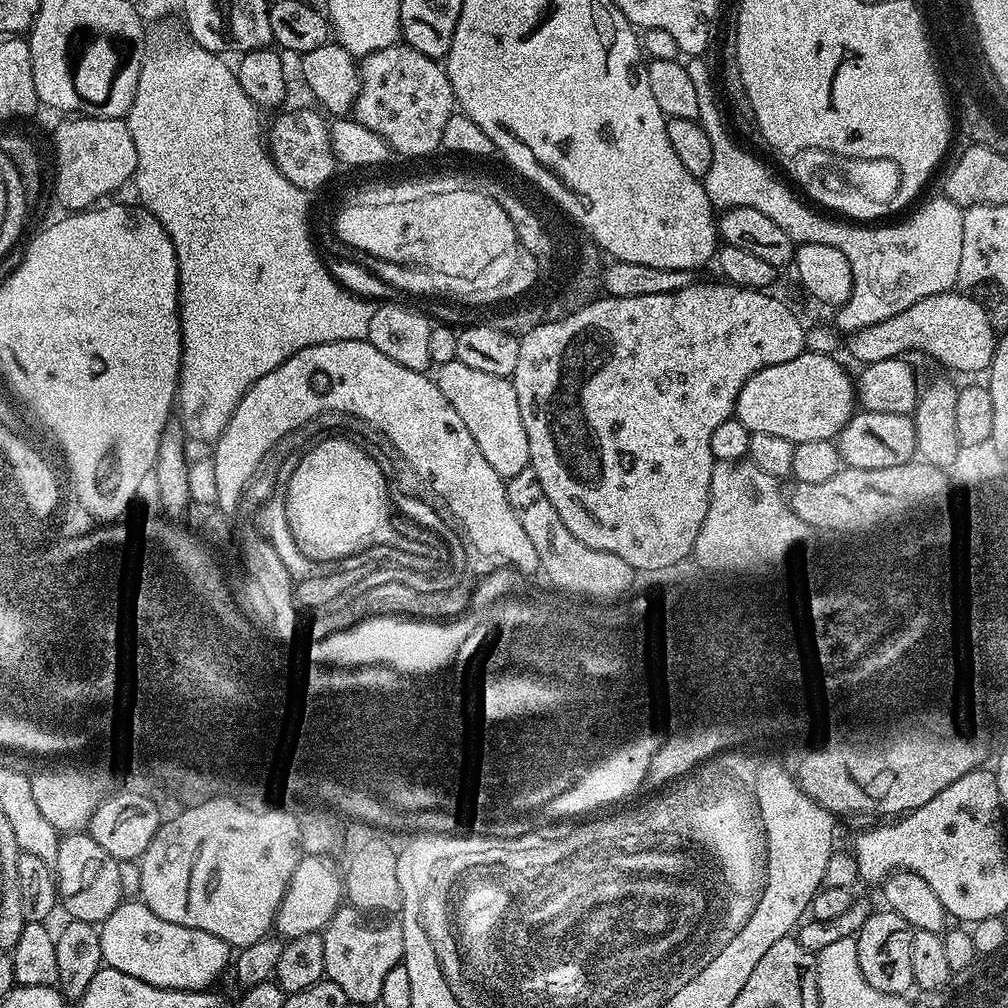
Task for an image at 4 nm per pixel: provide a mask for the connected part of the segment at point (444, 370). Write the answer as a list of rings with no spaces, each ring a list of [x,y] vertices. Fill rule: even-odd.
[[[458,359],[439,365],[435,372],[436,384],[442,390],[446,402],[458,410],[458,418],[462,418],[466,430],[470,430],[470,438],[478,442],[482,458],[486,458],[486,462],[490,462],[490,466],[494,466],[494,470],[498,470],[498,474],[505,478],[529,467],[530,442],[526,442],[526,426],[522,426],[522,410],[518,410],[518,394],[511,379],[473,370]]]

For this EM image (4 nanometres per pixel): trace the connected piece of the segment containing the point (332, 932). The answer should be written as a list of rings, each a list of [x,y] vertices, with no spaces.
[[[342,906],[322,933],[326,946],[327,979],[342,986],[342,994],[353,1004],[375,1005],[382,994],[382,982],[404,958],[404,925],[396,918],[373,914],[363,908]]]

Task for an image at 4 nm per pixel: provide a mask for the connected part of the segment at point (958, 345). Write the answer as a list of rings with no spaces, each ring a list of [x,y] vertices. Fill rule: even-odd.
[[[960,290],[943,292],[914,302],[910,310],[886,318],[874,326],[851,333],[847,337],[848,352],[861,365],[882,362],[886,358],[904,358],[907,352],[925,352],[940,364],[956,372],[987,373],[996,353],[997,329],[992,329],[989,309],[981,308],[971,295]]]

